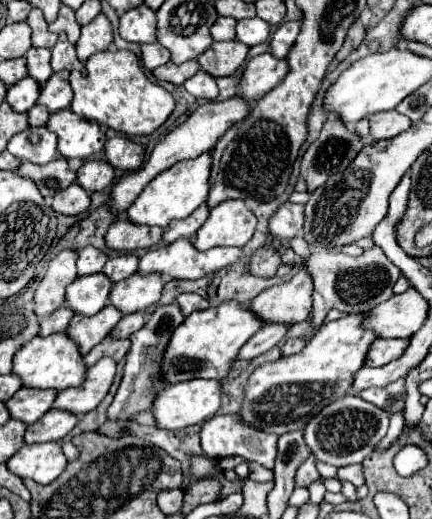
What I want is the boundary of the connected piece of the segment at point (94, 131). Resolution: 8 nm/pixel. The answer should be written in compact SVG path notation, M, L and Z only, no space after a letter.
M71 109L53 113L47 121L47 129L59 137L59 153L65 159L89 159L105 147L105 133L95 121L83 121L75 117Z

